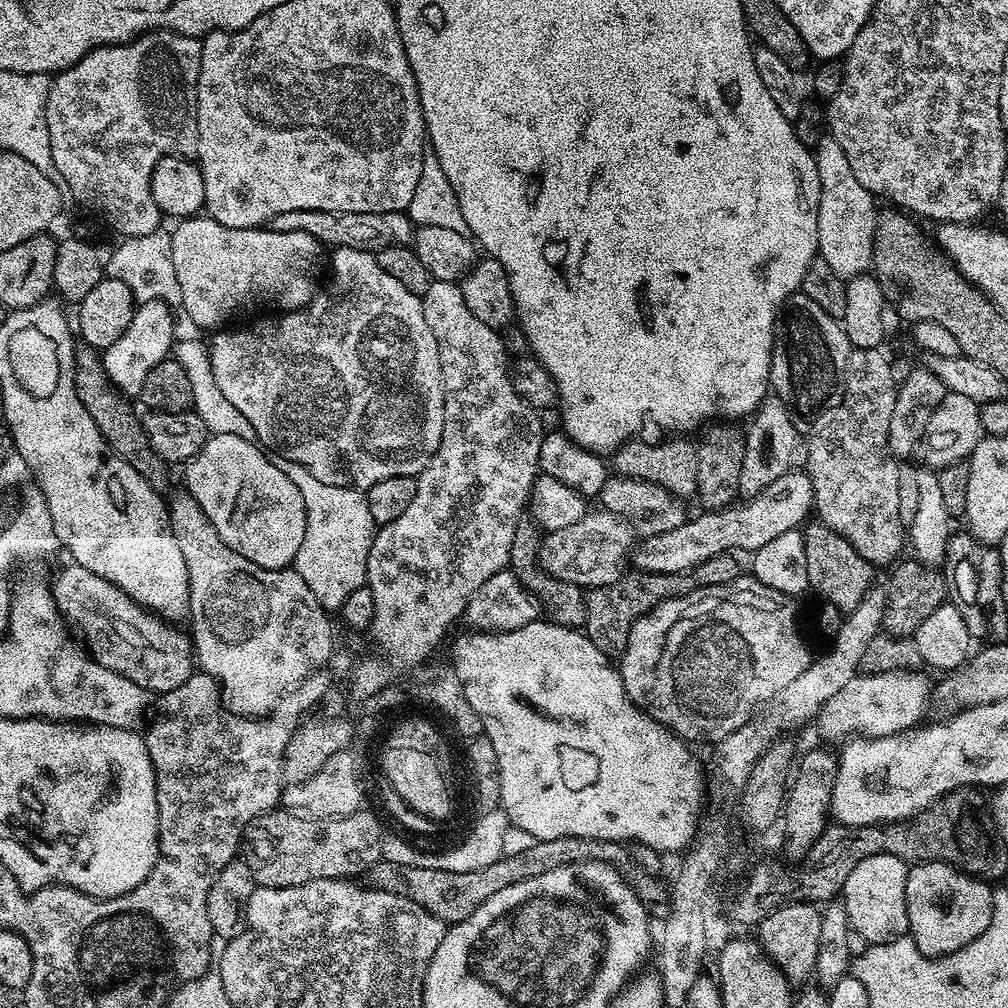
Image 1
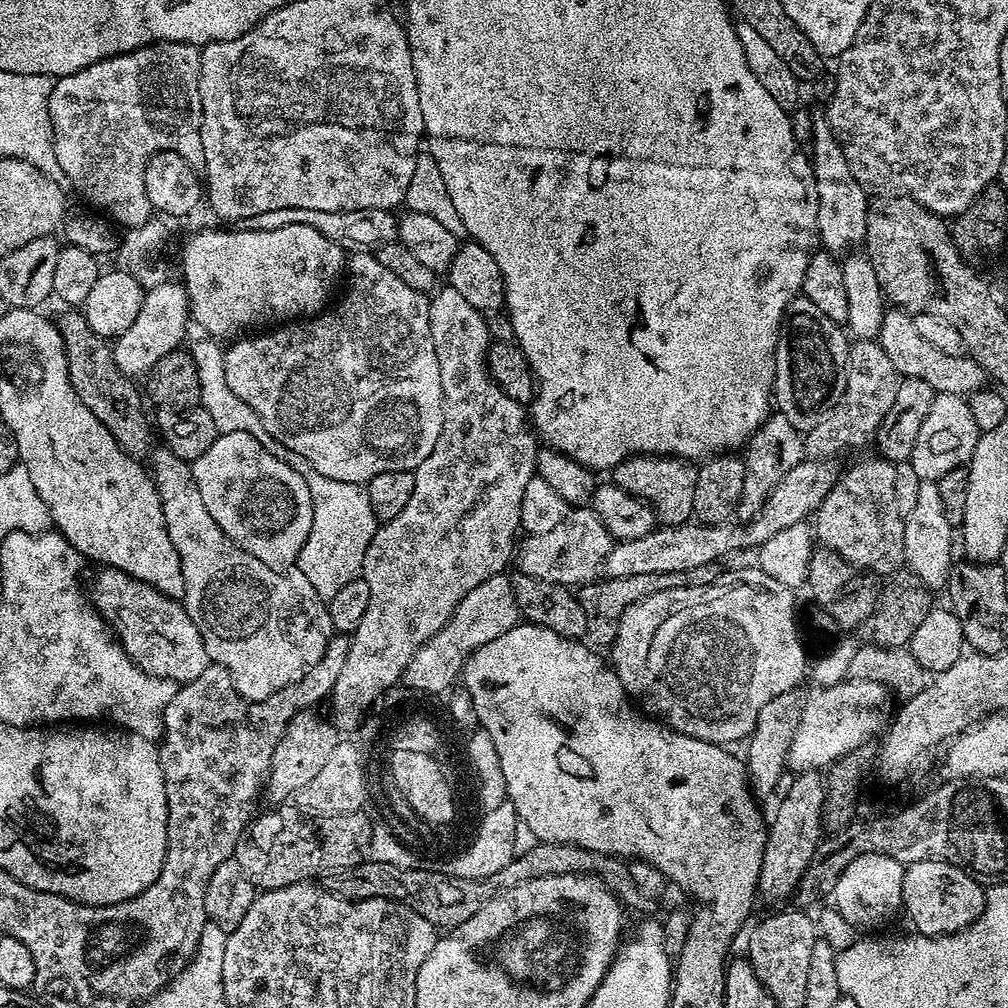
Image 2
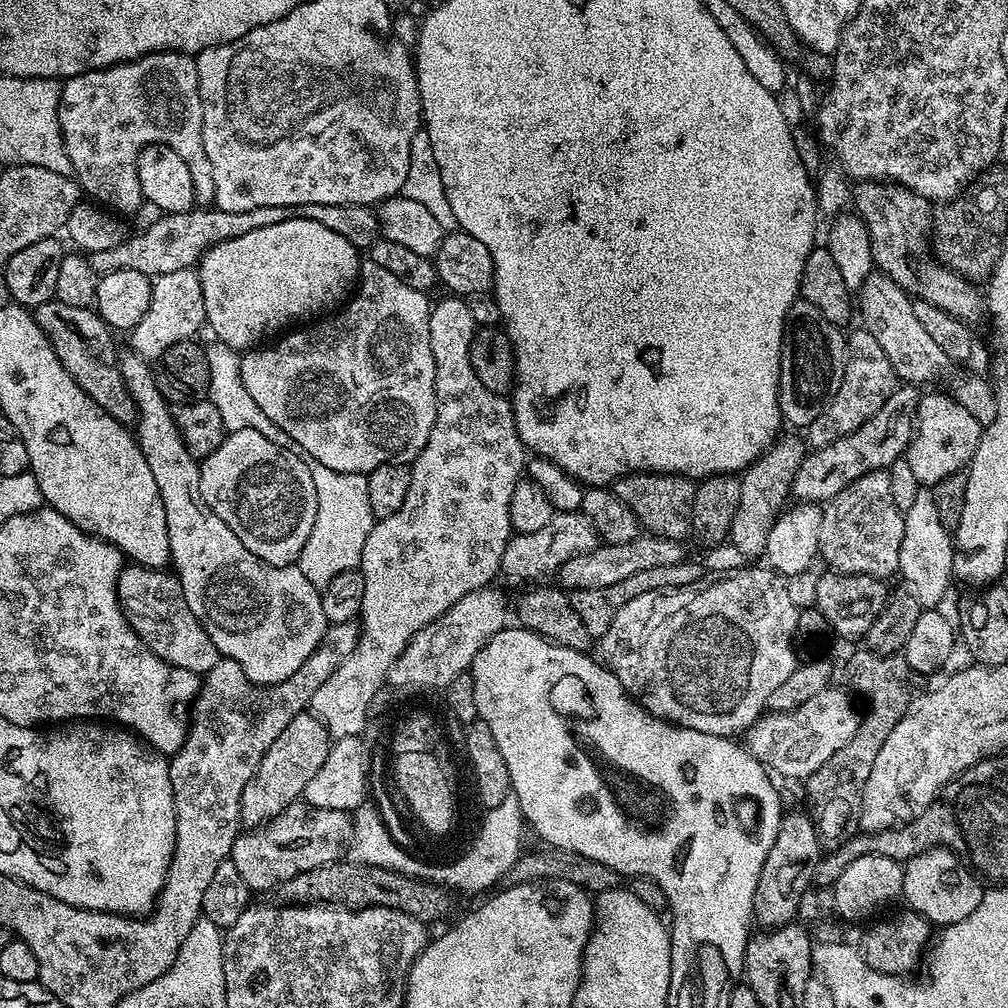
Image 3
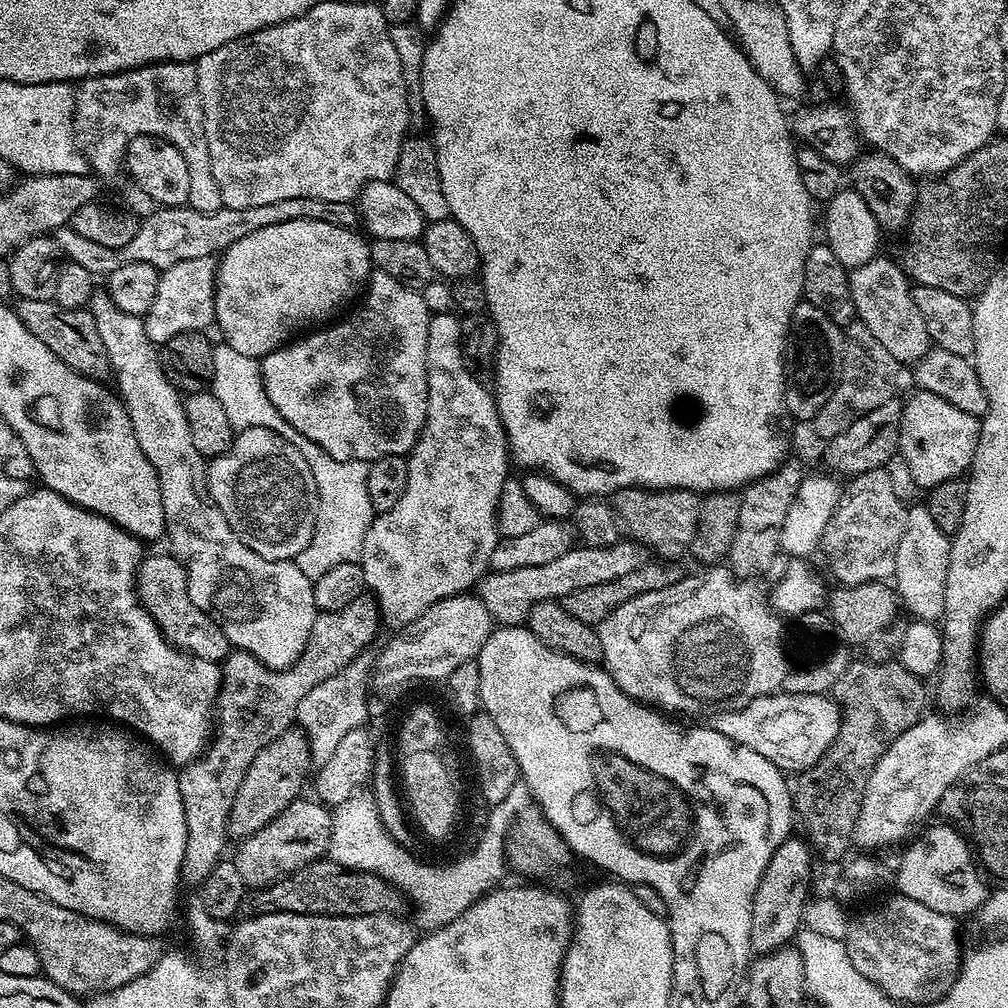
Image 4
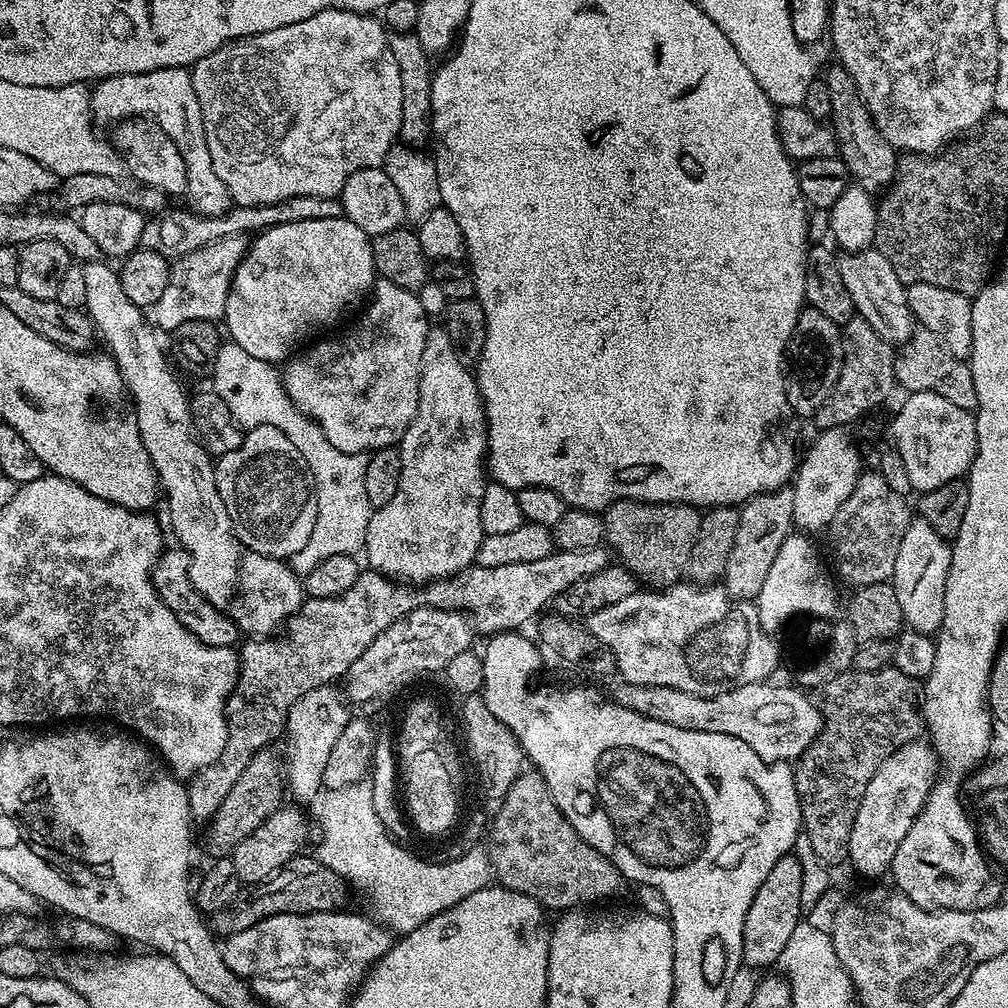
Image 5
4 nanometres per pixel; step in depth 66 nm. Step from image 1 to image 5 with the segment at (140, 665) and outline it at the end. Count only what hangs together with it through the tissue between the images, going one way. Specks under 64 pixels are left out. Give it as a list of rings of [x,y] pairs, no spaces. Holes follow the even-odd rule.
[[[179,546],[171,548],[160,553],[158,562],[154,566],[152,571],[154,590],[160,595],[162,602],[166,602],[166,606],[170,606],[170,610],[176,615],[178,622],[182,622],[182,626],[186,630],[190,630],[190,634],[194,634],[194,638],[206,642],[206,646],[233,647],[237,643],[235,640],[241,639],[240,629],[229,616],[219,612],[214,606],[210,606],[210,602],[206,602],[206,598],[190,582],[192,563],[188,557],[188,551]]]

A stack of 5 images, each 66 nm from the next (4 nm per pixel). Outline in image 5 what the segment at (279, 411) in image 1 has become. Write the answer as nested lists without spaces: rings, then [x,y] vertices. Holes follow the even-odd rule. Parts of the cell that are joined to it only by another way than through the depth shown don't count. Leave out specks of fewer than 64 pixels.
[[[377,279],[366,307],[359,313],[360,321],[353,328],[337,331],[332,334],[337,336],[329,340],[318,341],[313,348],[306,349],[301,356],[293,355],[283,365],[286,394],[318,425],[322,434],[326,434],[330,446],[338,446],[338,450],[350,454],[371,454],[399,445],[410,422],[414,422],[414,414],[418,410],[422,350],[430,327],[428,312],[420,298],[415,292],[394,286],[394,282]]]

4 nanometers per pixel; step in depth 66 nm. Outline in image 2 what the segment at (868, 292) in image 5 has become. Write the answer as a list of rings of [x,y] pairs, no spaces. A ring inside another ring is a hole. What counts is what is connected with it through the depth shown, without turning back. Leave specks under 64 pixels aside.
[[[892,306],[885,311],[878,342],[882,350],[886,350],[890,362],[894,362],[894,370],[899,372],[901,377],[922,378],[922,382],[929,383],[936,393],[958,394],[967,398],[985,387],[986,373],[977,360],[967,354],[958,357],[944,354],[933,343],[926,342],[925,338],[918,334],[913,317],[903,308]]]

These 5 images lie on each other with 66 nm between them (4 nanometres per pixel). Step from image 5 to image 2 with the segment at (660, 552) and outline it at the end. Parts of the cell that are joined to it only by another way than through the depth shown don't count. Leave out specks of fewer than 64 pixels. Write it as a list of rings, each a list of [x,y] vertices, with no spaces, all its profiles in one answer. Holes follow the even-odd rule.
[[[627,456],[617,468],[611,469],[611,483],[618,485],[626,494],[639,496],[652,505],[657,521],[661,525],[687,524],[693,519],[694,486],[696,485],[697,465],[690,460],[674,456]]]

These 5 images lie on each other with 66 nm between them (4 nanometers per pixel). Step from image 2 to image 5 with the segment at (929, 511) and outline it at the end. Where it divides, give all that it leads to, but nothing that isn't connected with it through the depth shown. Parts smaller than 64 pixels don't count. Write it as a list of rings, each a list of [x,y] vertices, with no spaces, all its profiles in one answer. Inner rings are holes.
[[[913,519],[906,534],[902,534],[902,546],[898,546],[898,562],[894,562],[890,583],[894,594],[898,594],[904,623],[911,631],[939,633],[942,614],[946,610],[946,574],[950,574],[951,557],[949,541],[940,536],[930,522]]]

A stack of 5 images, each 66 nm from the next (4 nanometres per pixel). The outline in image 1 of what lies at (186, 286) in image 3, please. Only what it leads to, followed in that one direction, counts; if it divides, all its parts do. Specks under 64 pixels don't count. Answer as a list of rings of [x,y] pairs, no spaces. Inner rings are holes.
[[[162,300],[141,303],[132,316],[130,326],[110,347],[103,349],[102,359],[108,382],[117,392],[128,398],[139,397],[146,382],[146,373],[162,362],[173,351],[174,312]]]

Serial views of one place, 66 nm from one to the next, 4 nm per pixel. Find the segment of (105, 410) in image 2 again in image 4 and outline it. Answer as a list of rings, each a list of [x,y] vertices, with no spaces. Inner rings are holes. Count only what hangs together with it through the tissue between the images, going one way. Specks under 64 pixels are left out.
[[[21,297],[16,303],[18,304],[15,304],[14,311],[19,320],[60,361],[66,362],[81,376],[99,380],[109,377],[111,373],[109,358],[99,335],[97,323],[89,309],[64,307],[54,298],[46,300]]]

